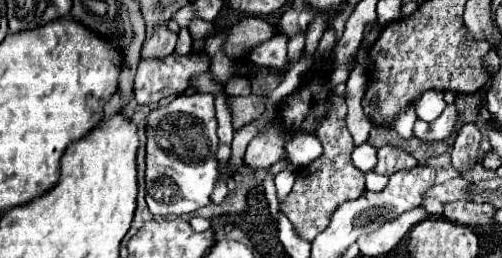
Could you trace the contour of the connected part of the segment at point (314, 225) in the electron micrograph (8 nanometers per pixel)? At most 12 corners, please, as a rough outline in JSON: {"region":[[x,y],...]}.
{"region":[[333,94],[315,136],[323,154],[295,174],[283,204],[313,240],[365,190],[351,164],[347,104]]}

